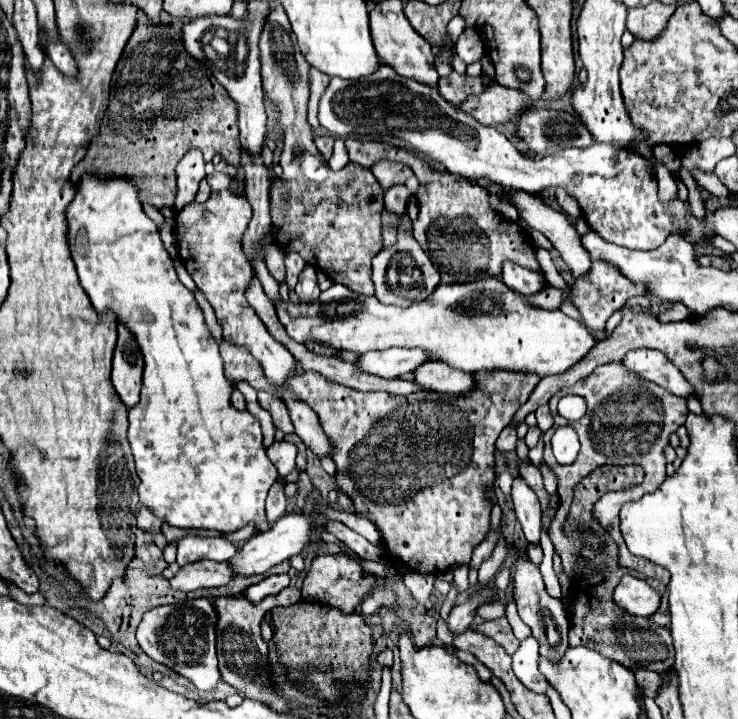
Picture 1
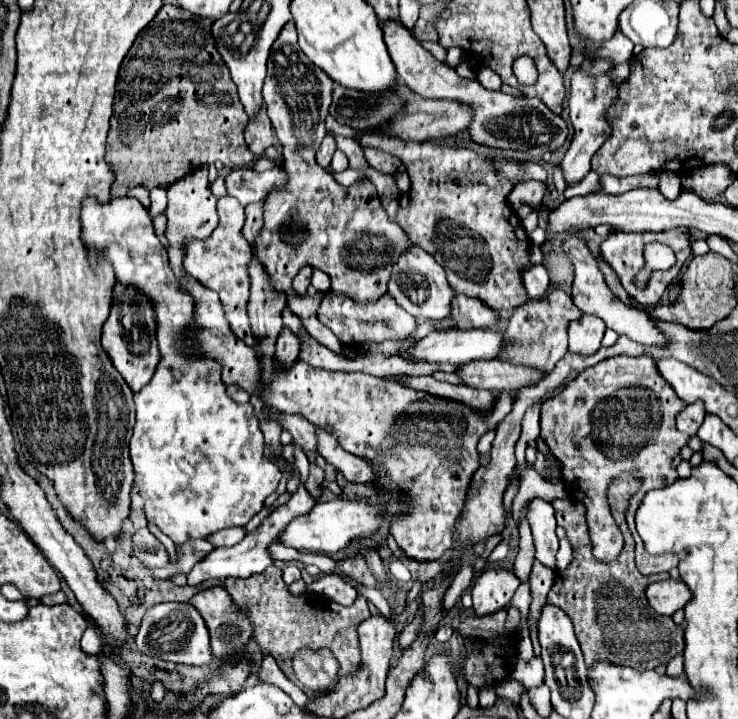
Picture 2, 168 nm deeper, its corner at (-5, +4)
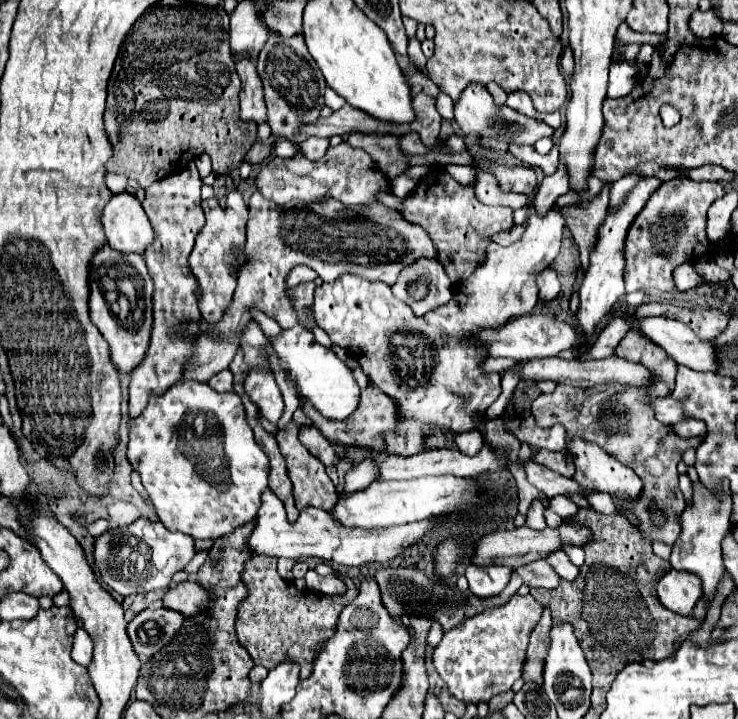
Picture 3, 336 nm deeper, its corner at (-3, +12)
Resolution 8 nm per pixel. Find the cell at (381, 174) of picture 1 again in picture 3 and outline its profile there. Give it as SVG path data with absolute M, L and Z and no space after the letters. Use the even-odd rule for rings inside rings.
M349 134L347 144L353 148L363 148L377 164L377 168L387 176L395 178L407 168L407 156L399 150L399 138L385 136L369 136L369 134Z

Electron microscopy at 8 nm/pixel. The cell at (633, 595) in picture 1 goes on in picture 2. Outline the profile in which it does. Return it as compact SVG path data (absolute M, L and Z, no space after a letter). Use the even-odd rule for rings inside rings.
M661 580L647 588L647 600L653 610L657 610L663 616L673 616L677 610L685 608L687 602L691 602L693 594L683 584L683 580Z

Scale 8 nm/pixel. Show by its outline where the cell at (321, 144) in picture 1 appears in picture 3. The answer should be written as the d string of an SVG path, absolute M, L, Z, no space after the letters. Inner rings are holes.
M309 136L305 142L301 142L301 150L305 154L305 158L309 160L321 160L325 156L329 148L329 138L317 138L317 136Z

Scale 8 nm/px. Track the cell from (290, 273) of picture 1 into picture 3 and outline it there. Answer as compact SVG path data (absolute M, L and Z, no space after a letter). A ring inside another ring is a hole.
M295 266L289 276L287 276L287 284L291 284L293 288L299 286L301 282L309 282L309 280L315 280L317 278L317 272L311 270L309 266Z

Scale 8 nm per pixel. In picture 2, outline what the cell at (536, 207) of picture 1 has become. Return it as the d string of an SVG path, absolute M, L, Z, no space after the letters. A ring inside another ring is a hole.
M569 232L567 242L563 244L563 248L565 248L567 256L571 258L571 262L575 266L575 282L573 282L573 294L571 294L571 298L573 298L573 304L581 312L603 316L607 328L615 330L619 336L627 336L633 342L643 344L643 346L659 346L659 348L663 348L663 346L669 344L669 340L665 338L665 334L649 320L647 312L643 312L639 308L633 308L633 306L627 306L627 304L623 304L621 300L615 298L613 292L609 290L609 286L605 284L599 268L597 268L595 256L587 248L587 244L579 238L579 234Z

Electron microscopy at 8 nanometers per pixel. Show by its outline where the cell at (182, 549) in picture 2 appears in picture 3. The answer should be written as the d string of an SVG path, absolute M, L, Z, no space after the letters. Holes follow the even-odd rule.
M135 520L131 526L119 526L95 540L95 562L99 566L99 580L105 588L119 592L121 596L129 594L139 594L139 592L151 592L169 586L171 578L175 572L183 570L191 558L195 556L195 540L187 534L181 532L169 532L161 522L151 522L151 520Z

